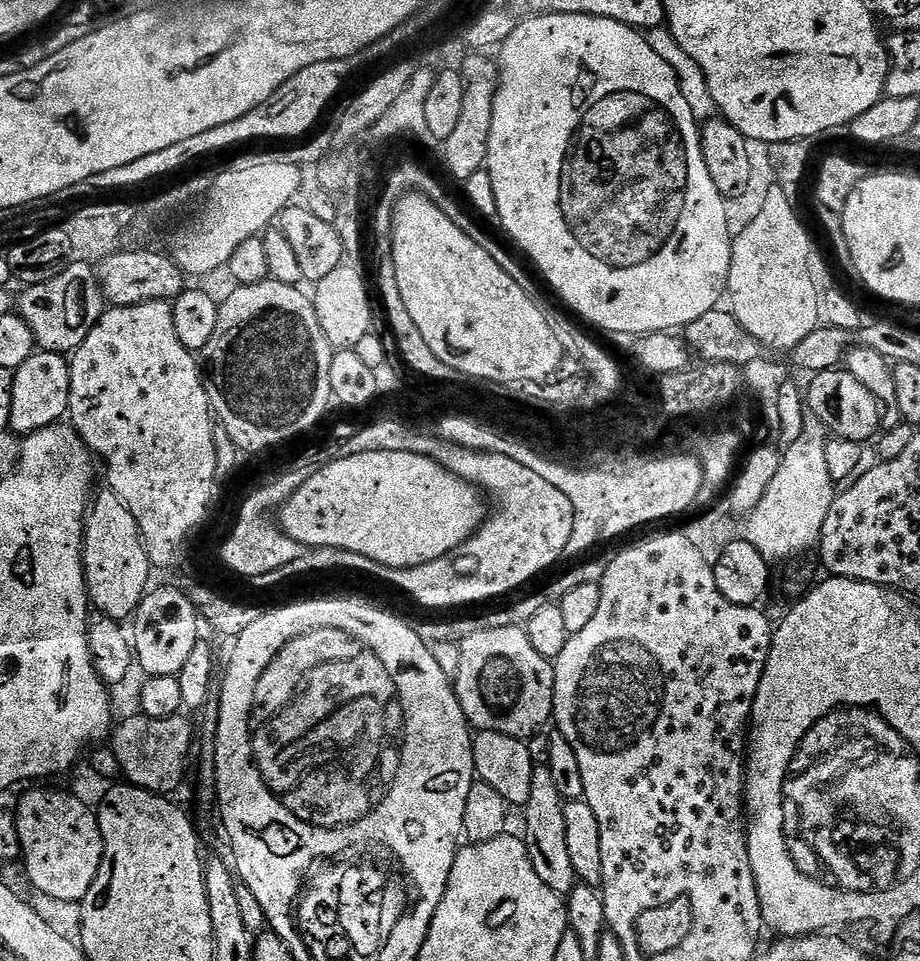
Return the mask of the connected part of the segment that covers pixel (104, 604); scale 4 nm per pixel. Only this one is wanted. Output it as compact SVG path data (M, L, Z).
M110 490L97 495L93 499L84 521L84 580L88 583L88 599L91 607L101 616L112 620L127 621L136 615L136 608L142 602L147 590L147 575L152 564L144 549L144 539L140 536L138 522L134 522L134 514L126 510L126 506Z

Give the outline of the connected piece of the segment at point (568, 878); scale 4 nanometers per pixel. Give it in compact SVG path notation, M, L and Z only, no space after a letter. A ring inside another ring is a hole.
M537 766L530 778L530 798L522 806L524 812L524 832L522 839L528 846L530 862L534 862L534 870L550 890L559 896L567 897L578 883L574 862L570 862L570 854L566 847L566 801L558 794L558 785L547 766Z

